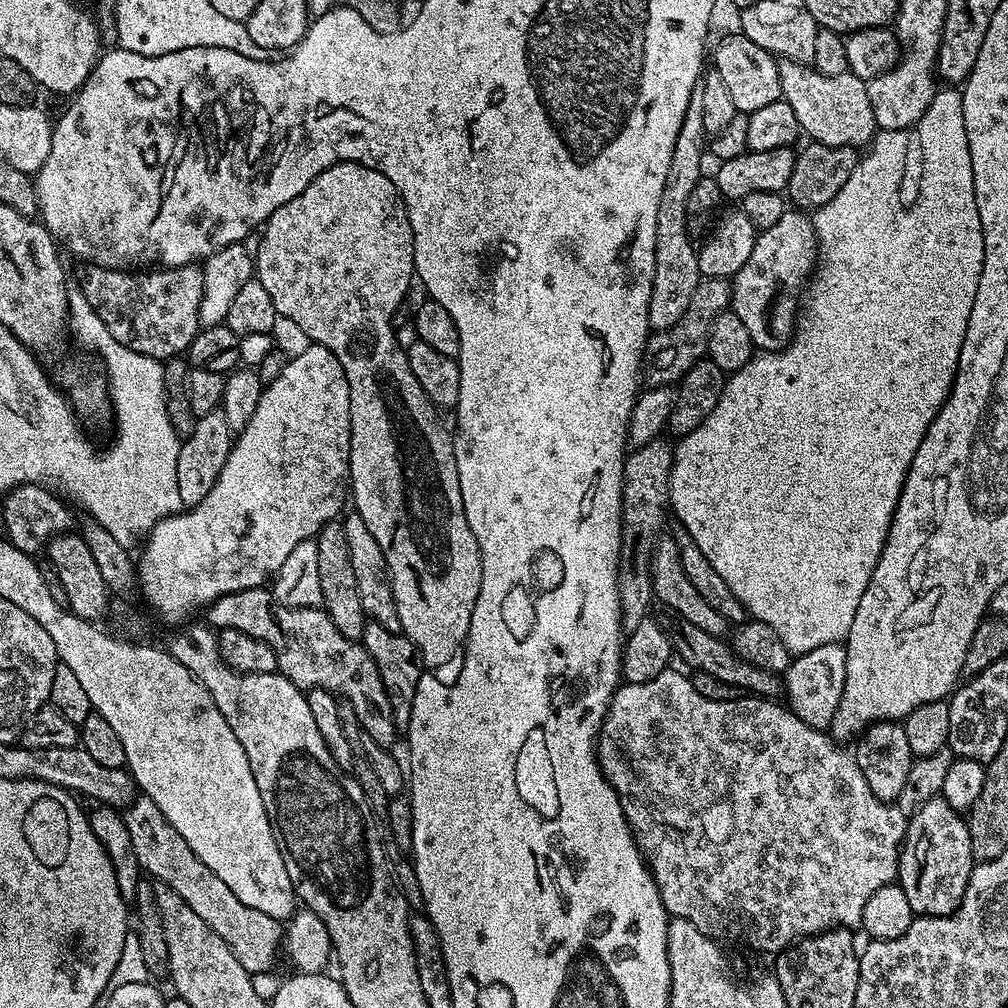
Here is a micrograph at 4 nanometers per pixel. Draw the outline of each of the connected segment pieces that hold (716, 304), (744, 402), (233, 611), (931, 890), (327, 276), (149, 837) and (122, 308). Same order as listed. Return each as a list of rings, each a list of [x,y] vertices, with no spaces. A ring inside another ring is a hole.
[[[709,276],[701,279],[698,290],[694,290],[694,298],[690,298],[690,306],[672,328],[661,332],[653,331],[648,337],[642,361],[642,376],[647,387],[658,388],[677,381],[699,360],[705,359],[708,350],[708,335],[717,312],[723,312],[732,303],[731,283],[723,276]]]
[[[946,86],[942,91],[937,91],[933,99],[929,102],[928,109],[922,114],[919,121],[909,128],[894,129],[892,131],[877,131],[871,141],[868,153],[861,155],[858,160],[858,167],[846,178],[846,186],[838,190],[827,204],[820,205],[810,216],[810,225],[814,233],[815,243],[818,245],[818,260],[820,256],[820,269],[816,272],[816,277],[807,281],[802,292],[802,303],[798,308],[798,315],[794,325],[791,340],[779,350],[764,350],[753,355],[746,366],[742,366],[738,371],[731,373],[724,381],[724,389],[718,398],[718,406],[698,425],[690,434],[679,437],[675,441],[672,454],[672,473],[668,483],[668,494],[670,497],[670,508],[680,519],[683,531],[690,537],[693,544],[702,550],[702,554],[722,574],[726,586],[734,590],[734,594],[744,607],[748,609],[748,615],[753,620],[760,620],[766,626],[775,630],[776,636],[785,644],[792,654],[799,654],[814,650],[816,647],[824,646],[827,643],[843,641],[850,630],[850,622],[854,622],[854,614],[858,614],[858,602],[862,602],[862,594],[866,594],[866,586],[874,574],[874,566],[878,562],[880,552],[884,549],[884,540],[888,537],[888,527],[892,524],[892,515],[896,509],[896,503],[900,497],[900,491],[904,485],[906,474],[912,465],[914,454],[922,442],[928,427],[932,425],[932,419],[938,415],[940,408],[944,405],[944,399],[952,390],[952,380],[956,376],[956,367],[960,361],[960,351],[962,342],[966,338],[966,326],[970,322],[970,310],[974,306],[974,294],[978,294],[978,278],[982,278],[982,262],[984,261],[984,231],[982,222],[978,218],[978,206],[976,205],[976,195],[974,194],[974,170],[972,169],[972,159],[968,149],[968,139],[966,138],[966,126],[964,125],[964,97],[955,87]]]
[[[267,587],[228,592],[218,598],[206,609],[207,623],[213,629],[233,628],[258,638],[274,650],[276,667],[280,675],[287,678],[298,689],[325,688],[336,693],[352,707],[356,720],[361,724],[363,735],[369,736],[378,746],[391,749],[396,740],[398,729],[386,698],[386,686],[382,686],[382,674],[374,666],[374,658],[364,648],[363,643],[346,638],[330,622],[323,607],[291,608],[282,606],[272,597]],[[345,696],[345,697],[344,697]]]
[[[942,798],[927,800],[911,813],[906,824],[909,837],[920,836],[916,849],[904,844],[900,848],[898,883],[910,901],[910,910],[916,916],[951,916],[966,894],[974,867],[968,821]]]
[[[345,160],[345,161],[344,161],[344,163],[343,163],[343,164],[335,164],[335,165],[334,165],[334,166],[330,166],[330,167],[329,167],[329,168],[327,168],[327,169],[326,169],[326,170],[322,170],[322,174],[318,174],[318,178],[314,178],[314,179],[313,179],[313,180],[312,180],[312,181],[311,181],[311,182],[310,182],[310,186],[306,186],[306,190],[302,190],[302,194],[298,194],[298,198],[290,198],[290,202],[286,202],[286,206],[278,206],[278,210],[274,210],[274,214],[270,214],[270,218],[269,218],[269,219],[268,219],[268,221],[267,221],[267,222],[265,222],[265,223],[264,223],[264,224],[263,224],[263,226],[262,226],[262,231],[261,231],[261,232],[260,232],[260,233],[259,233],[259,236],[260,236],[260,245],[258,245],[258,246],[257,246],[257,248],[254,248],[254,276],[255,276],[255,279],[258,279],[258,280],[260,280],[260,281],[261,281],[261,282],[262,282],[262,286],[266,286],[266,291],[268,291],[268,292],[269,292],[269,294],[270,294],[270,302],[274,302],[274,306],[275,306],[275,307],[276,307],[276,315],[277,315],[277,317],[280,317],[280,318],[283,318],[283,319],[284,319],[284,316],[285,316],[285,318],[286,318],[286,319],[288,319],[288,320],[289,320],[289,322],[290,322],[290,323],[292,323],[292,324],[297,324],[297,326],[298,326],[298,327],[300,327],[300,328],[301,328],[301,330],[302,330],[302,331],[304,331],[304,332],[305,332],[305,334],[306,334],[306,335],[308,335],[308,336],[309,336],[309,337],[308,337],[308,338],[307,338],[307,339],[308,339],[308,340],[309,340],[309,341],[311,341],[311,343],[313,343],[313,344],[321,344],[321,345],[322,345],[322,346],[326,346],[326,350],[330,350],[330,351],[331,351],[331,352],[332,352],[332,353],[333,353],[333,354],[334,354],[334,356],[335,356],[335,357],[336,357],[336,358],[338,358],[338,362],[339,362],[339,363],[340,363],[340,365],[341,365],[341,366],[342,366],[342,370],[343,370],[343,371],[344,371],[344,373],[345,373],[345,374],[346,374],[346,382],[347,382],[347,383],[348,383],[348,389],[349,389],[349,390],[350,390],[350,442],[349,442],[349,443],[348,443],[348,447],[349,447],[349,450],[348,450],[348,478],[349,478],[349,481],[350,481],[350,500],[351,500],[351,503],[352,503],[352,500],[353,500],[353,502],[354,502],[354,503],[356,503],[356,508],[354,508],[354,512],[355,512],[355,515],[358,515],[358,516],[360,516],[360,517],[361,517],[361,518],[362,518],[362,522],[366,522],[366,527],[368,527],[368,528],[369,528],[369,530],[370,530],[370,534],[374,534],[374,538],[375,538],[375,539],[376,539],[376,541],[377,541],[377,542],[378,542],[378,546],[382,546],[382,550],[383,550],[383,551],[384,551],[384,553],[385,553],[385,554],[386,554],[386,566],[387,566],[387,567],[388,567],[388,575],[389,575],[389,577],[390,577],[390,579],[391,579],[391,581],[392,581],[392,593],[393,593],[393,594],[394,594],[394,602],[395,602],[395,603],[396,603],[396,605],[397,605],[397,606],[398,606],[398,618],[399,618],[399,619],[400,619],[400,631],[401,631],[401,632],[403,632],[403,633],[404,633],[404,635],[405,635],[405,636],[409,636],[409,637],[410,637],[410,639],[412,639],[412,640],[413,640],[413,642],[414,642],[414,643],[415,643],[415,644],[416,644],[416,649],[418,649],[418,650],[419,650],[419,651],[420,651],[420,657],[421,657],[421,658],[423,658],[423,659],[424,659],[424,668],[425,668],[425,669],[428,669],[428,670],[430,670],[430,675],[431,675],[431,676],[432,676],[432,677],[433,677],[433,678],[435,678],[435,680],[437,680],[437,681],[438,681],[438,682],[442,682],[442,683],[443,683],[443,684],[445,684],[445,686],[451,686],[451,684],[452,684],[452,683],[454,683],[454,681],[456,681],[456,680],[459,680],[459,679],[460,679],[460,667],[461,667],[461,666],[462,666],[462,662],[463,662],[463,661],[464,661],[464,649],[465,649],[465,647],[466,647],[466,645],[467,645],[467,643],[468,643],[468,631],[469,631],[469,630],[470,630],[470,618],[471,618],[471,617],[472,617],[472,615],[473,615],[473,614],[474,614],[474,606],[475,606],[475,605],[476,605],[476,603],[477,603],[477,602],[478,602],[478,590],[479,590],[479,589],[480,589],[480,587],[481,587],[481,586],[482,586],[482,554],[481,554],[481,553],[480,553],[480,547],[479,547],[479,546],[478,546],[478,538],[474,538],[474,530],[470,530],[470,522],[466,522],[466,510],[465,510],[465,509],[464,509],[464,507],[463,507],[463,506],[462,506],[462,490],[461,490],[461,489],[460,489],[460,483],[459,483],[459,482],[458,482],[458,466],[457,466],[457,465],[456,465],[456,446],[455,446],[455,443],[454,443],[454,436],[453,436],[453,433],[452,433],[452,432],[451,432],[451,431],[450,431],[450,428],[449,428],[449,433],[448,433],[448,428],[447,428],[447,426],[446,426],[446,425],[444,425],[444,424],[443,424],[443,422],[442,422],[442,421],[440,421],[440,416],[441,416],[441,413],[440,413],[440,412],[439,412],[439,411],[438,411],[438,409],[437,409],[437,407],[436,407],[436,405],[435,405],[435,404],[433,404],[433,402],[432,402],[432,400],[431,400],[431,398],[430,398],[430,397],[428,397],[428,395],[427,395],[427,394],[426,394],[426,390],[422,390],[422,386],[421,386],[421,385],[420,385],[420,383],[419,383],[419,382],[418,382],[418,378],[414,378],[414,370],[410,370],[410,362],[409,362],[409,361],[408,361],[408,353],[407,353],[407,351],[406,351],[406,348],[405,348],[405,345],[404,345],[404,344],[403,344],[403,343],[402,343],[402,344],[401,344],[401,345],[400,345],[400,344],[399,344],[399,342],[398,342],[398,341],[396,341],[396,332],[395,332],[395,330],[394,330],[394,329],[392,329],[392,315],[394,315],[394,314],[395,314],[395,312],[396,312],[396,311],[398,311],[398,310],[399,310],[399,308],[400,308],[400,303],[402,303],[402,302],[403,302],[403,300],[404,300],[404,295],[406,295],[406,294],[407,294],[407,292],[408,292],[408,287],[410,287],[410,286],[411,286],[411,284],[412,284],[412,280],[413,280],[413,284],[414,284],[414,277],[415,277],[415,276],[416,276],[416,263],[415,263],[415,262],[414,262],[414,234],[413,234],[413,233],[412,233],[412,227],[411,227],[411,226],[410,226],[410,218],[409,218],[409,217],[408,217],[408,211],[407,211],[407,210],[406,210],[406,206],[405,206],[405,205],[404,205],[404,199],[402,199],[402,197],[400,197],[400,191],[398,191],[398,190],[397,190],[397,188],[396,188],[396,187],[395,187],[395,186],[394,186],[394,182],[390,182],[390,178],[386,178],[386,174],[382,174],[382,173],[381,173],[381,172],[379,172],[379,171],[378,171],[378,170],[374,170],[374,169],[373,169],[373,168],[371,168],[371,167],[370,167],[370,166],[366,166],[366,165],[365,165],[365,164],[356,164],[356,163],[354,163],[354,162],[353,162],[353,161],[352,161],[352,160]]]
[[[141,795],[133,800],[123,817],[126,830],[130,830],[130,840],[141,869],[159,883],[170,886],[176,894],[182,894],[186,906],[190,906],[190,910],[194,910],[194,914],[198,914],[198,918],[202,918],[202,922],[206,922],[206,926],[210,926],[214,934],[218,934],[218,938],[230,946],[234,958],[242,962],[247,972],[273,971],[276,968],[276,955],[280,956],[282,952],[281,921],[270,918],[270,914],[262,914],[262,910],[246,906],[246,902],[237,898],[234,890],[230,890],[230,886],[226,886],[226,882],[222,882],[222,878],[218,878],[218,874],[214,874],[214,870],[210,870],[210,866],[206,866],[206,862],[194,854],[186,838],[182,838],[182,834],[170,826],[162,810],[154,806],[150,797]]]
[[[92,264],[84,272],[79,291],[98,318],[106,322],[119,344],[161,362],[169,356],[187,353],[202,327],[200,303],[204,297],[204,269],[196,264],[159,270],[125,270]]]

